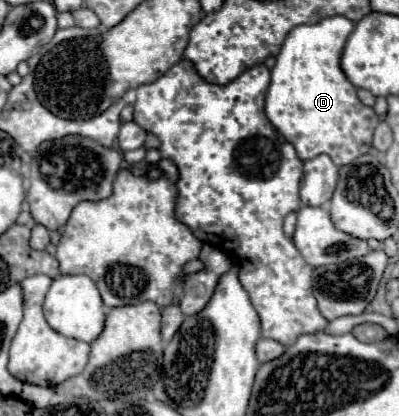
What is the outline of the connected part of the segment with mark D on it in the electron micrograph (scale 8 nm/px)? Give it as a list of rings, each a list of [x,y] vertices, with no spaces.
[[[331,16],[311,26],[297,26],[285,38],[271,70],[265,114],[279,134],[293,144],[297,158],[303,162],[327,154],[337,166],[345,166],[371,150],[371,136],[379,124],[379,116],[373,108],[359,102],[357,88],[339,66],[351,30],[353,22],[345,16]]]

